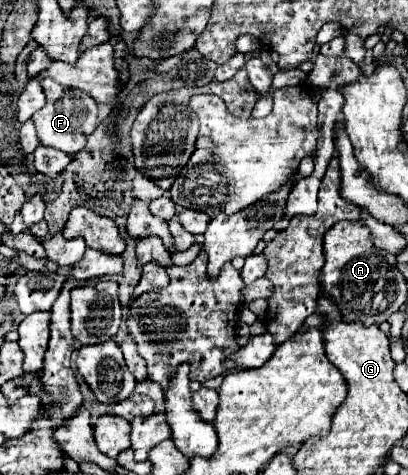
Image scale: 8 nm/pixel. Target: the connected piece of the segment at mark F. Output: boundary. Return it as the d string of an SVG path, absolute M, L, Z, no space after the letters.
M45 78L41 82L41 86L43 86L43 92L47 96L47 104L39 112L35 112L33 118L31 118L35 122L35 126L37 126L37 134L39 134L41 144L57 148L57 150L61 150L65 154L77 154L79 150L85 148L87 136L99 124L95 100L89 94L85 94L81 90L75 90L75 88L61 86L51 78Z

